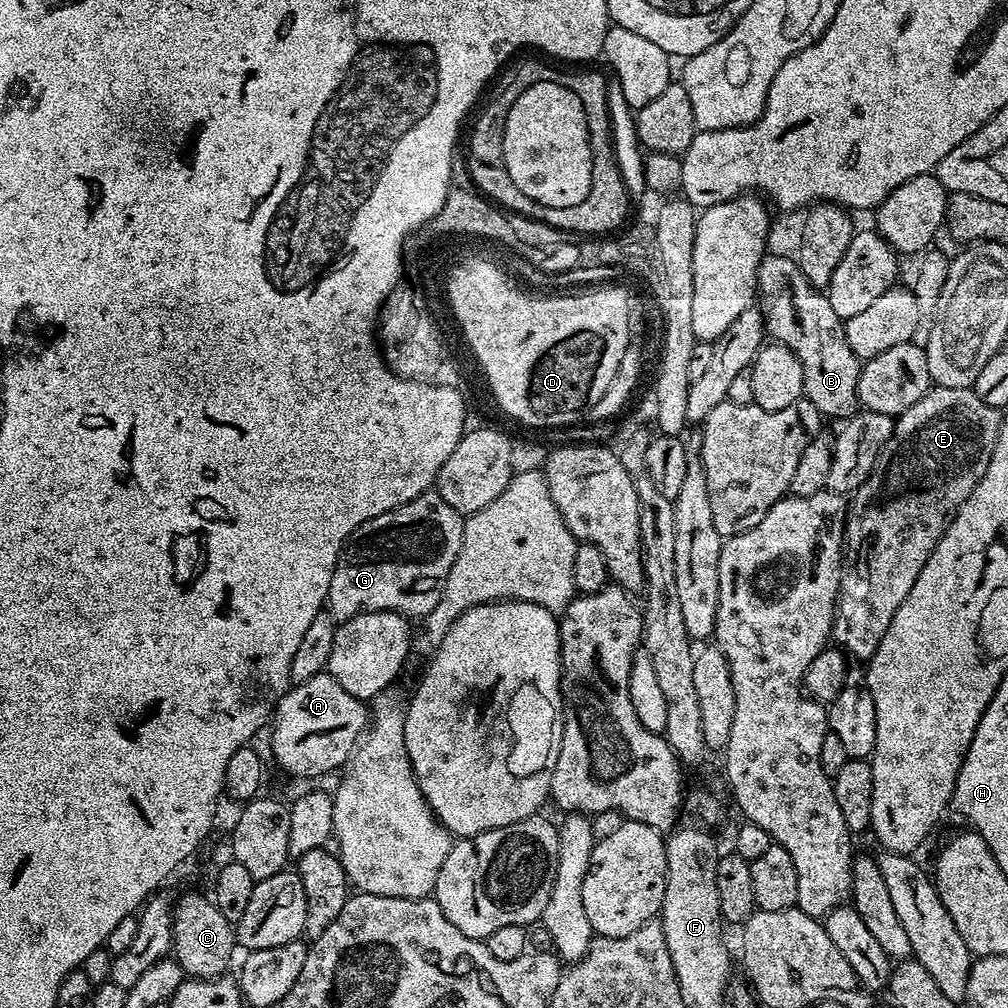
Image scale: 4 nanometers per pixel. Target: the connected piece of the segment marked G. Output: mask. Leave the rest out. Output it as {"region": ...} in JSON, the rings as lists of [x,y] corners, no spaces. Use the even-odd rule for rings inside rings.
{"region":[[[435,490],[426,491],[418,498],[406,502],[386,514],[378,514],[378,518],[370,518],[366,522],[362,522],[362,526],[358,526],[352,532],[350,539],[345,542],[344,549],[340,552],[338,562],[334,566],[334,574],[330,578],[330,590],[328,591],[326,608],[332,619],[337,622],[343,622],[354,618],[358,614],[366,614],[367,612],[402,612],[409,618],[415,618],[415,616],[417,616],[417,618],[423,618],[427,616],[430,610],[434,610],[434,606],[438,606],[438,598],[442,594],[444,583],[450,574],[450,566],[454,566],[454,558],[458,558],[458,550],[462,550],[464,522],[465,517],[461,515],[461,513],[455,512],[454,509],[440,497],[440,493]]]}

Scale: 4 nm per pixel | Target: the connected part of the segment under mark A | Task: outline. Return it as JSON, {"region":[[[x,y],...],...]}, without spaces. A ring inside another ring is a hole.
{"region":[[[327,671],[314,678],[293,683],[276,704],[270,721],[272,756],[292,776],[324,776],[348,763],[370,719],[367,703],[346,694]]]}

